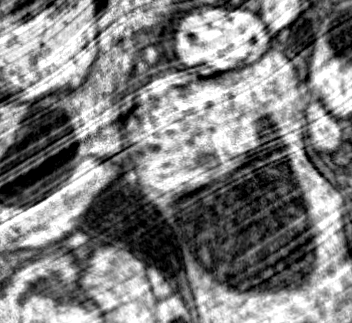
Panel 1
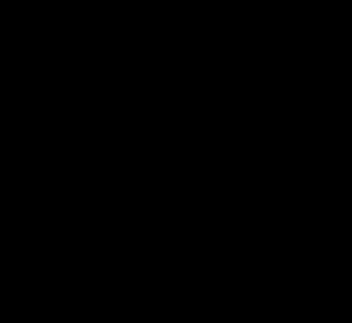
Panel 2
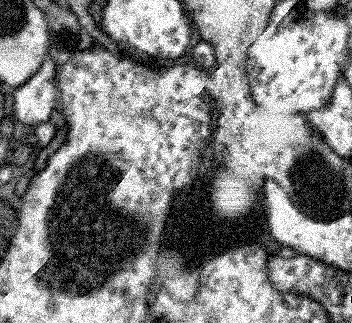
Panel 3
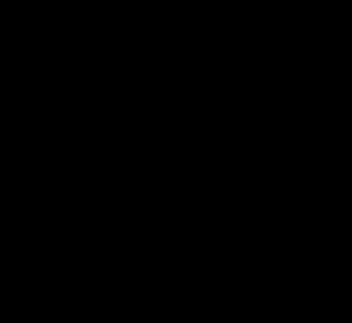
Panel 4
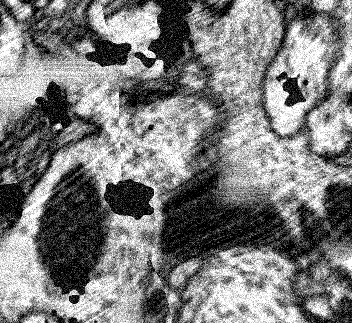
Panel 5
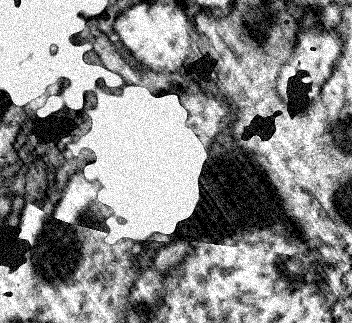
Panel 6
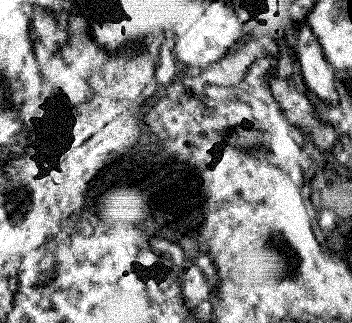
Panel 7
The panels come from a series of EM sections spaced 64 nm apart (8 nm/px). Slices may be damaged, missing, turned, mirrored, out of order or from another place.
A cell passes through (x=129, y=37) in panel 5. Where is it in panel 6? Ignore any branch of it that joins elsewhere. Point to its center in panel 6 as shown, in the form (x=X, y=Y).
(x=157, y=32)

